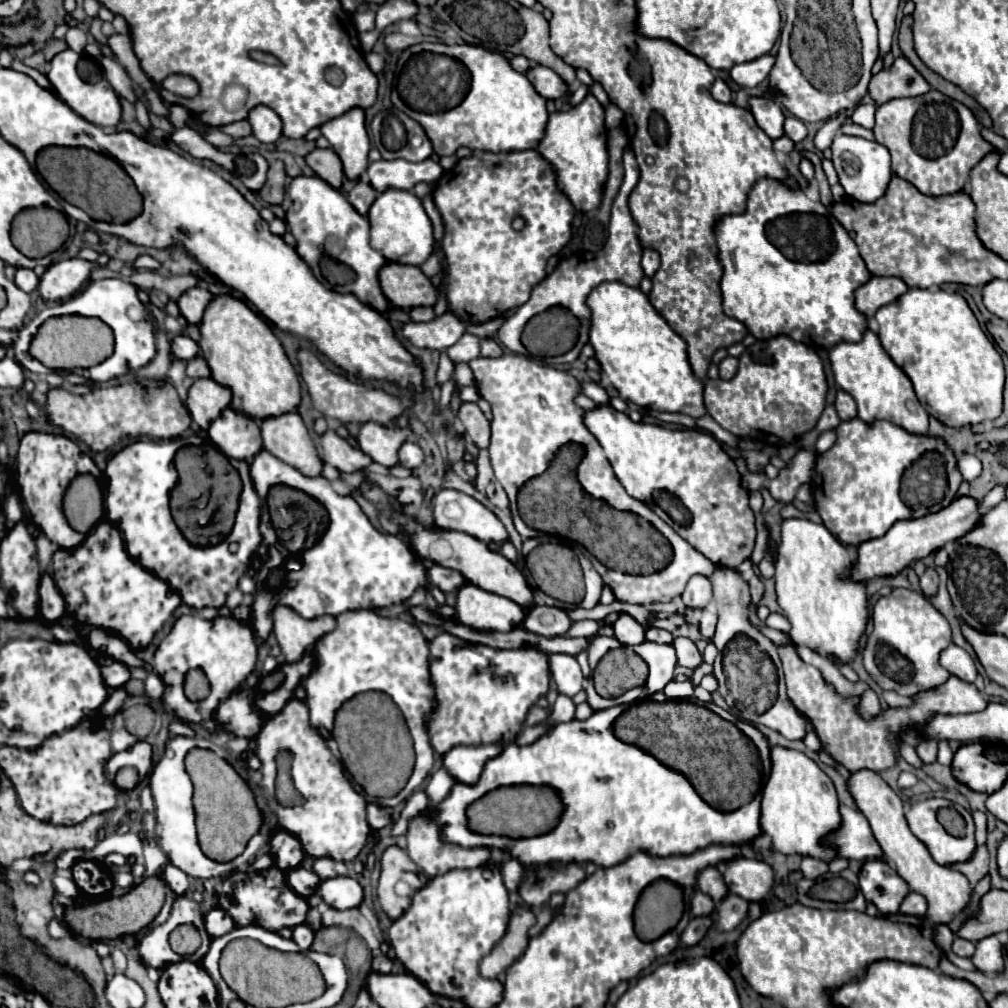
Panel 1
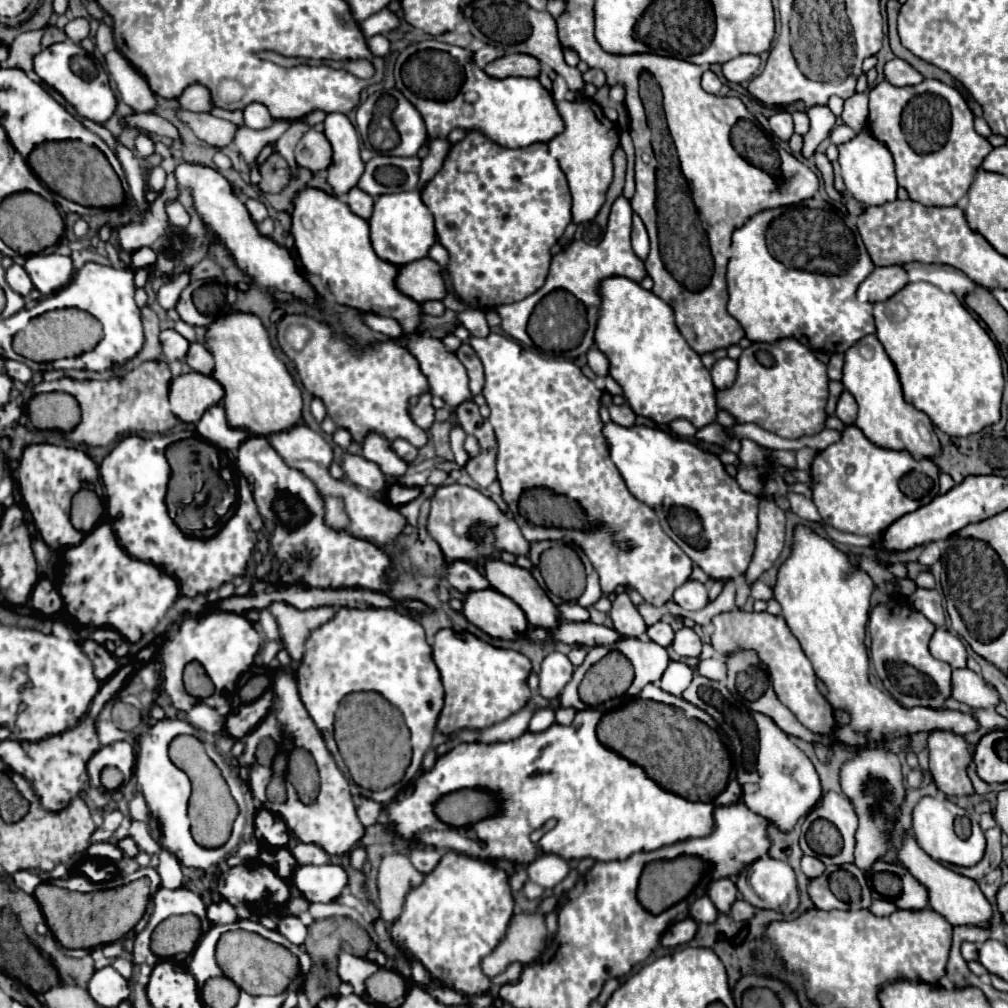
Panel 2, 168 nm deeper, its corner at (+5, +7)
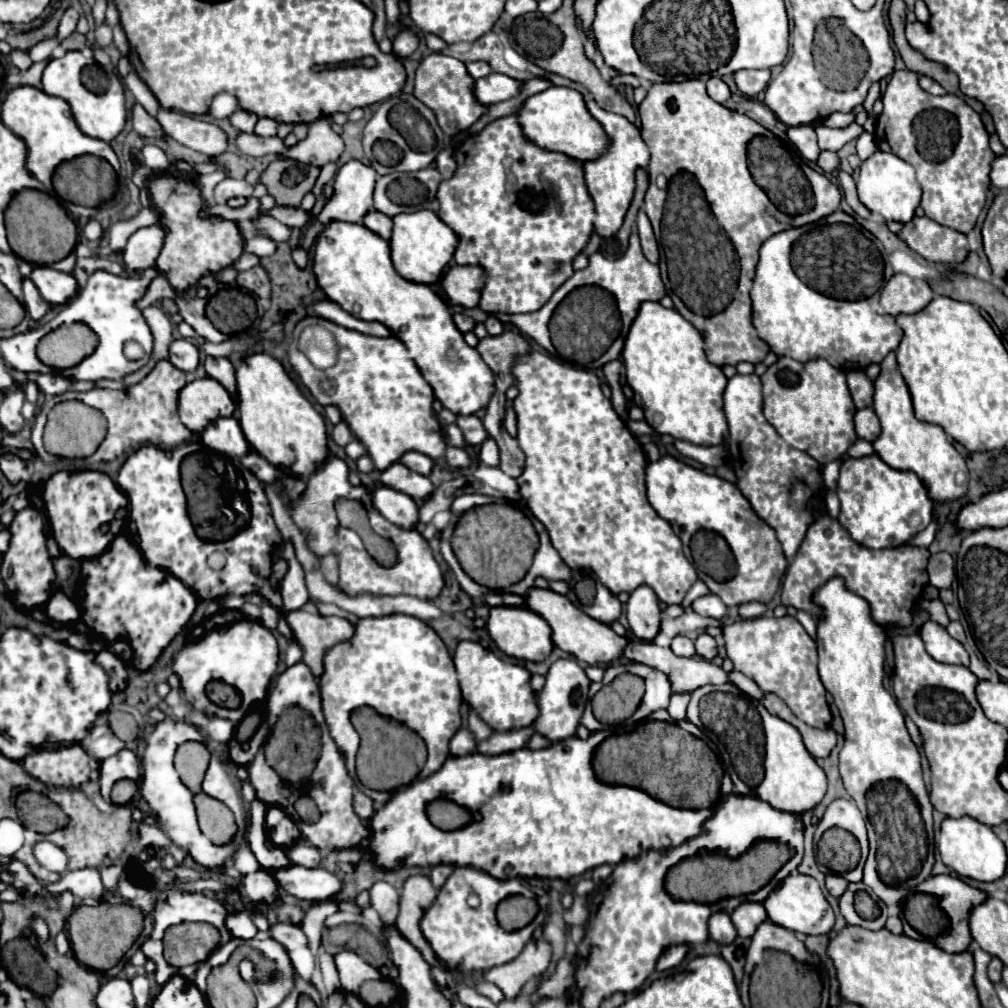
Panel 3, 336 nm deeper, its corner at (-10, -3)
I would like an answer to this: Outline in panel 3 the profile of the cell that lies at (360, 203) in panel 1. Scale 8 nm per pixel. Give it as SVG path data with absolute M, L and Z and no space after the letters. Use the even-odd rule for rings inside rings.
M370 210L370 212L364 216L362 224L364 224L368 230L372 230L374 234L378 234L380 238L384 238L384 240L390 240L390 236L392 236L392 220L390 220L386 214L378 212L378 210Z

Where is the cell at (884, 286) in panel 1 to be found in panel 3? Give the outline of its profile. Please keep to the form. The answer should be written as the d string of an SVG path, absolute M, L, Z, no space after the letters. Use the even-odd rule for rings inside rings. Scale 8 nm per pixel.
M894 274L882 290L880 312L890 316L916 314L924 310L924 306L928 306L932 298L934 292L926 280L916 280L906 274Z

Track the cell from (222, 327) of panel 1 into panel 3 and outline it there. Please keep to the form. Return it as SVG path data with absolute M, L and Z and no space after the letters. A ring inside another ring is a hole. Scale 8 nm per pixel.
M252 354L236 370L236 380L240 426L248 444L262 458L268 458L272 466L280 466L280 470L288 470L288 474L296 474L296 478L312 474L330 454L326 424L314 406L300 394L282 364L268 354Z

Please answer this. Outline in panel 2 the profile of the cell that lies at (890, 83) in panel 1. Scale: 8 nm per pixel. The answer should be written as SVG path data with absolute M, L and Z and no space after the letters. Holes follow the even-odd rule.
M901 58L889 60L883 68L883 74L885 74L885 80L893 86L915 86L923 82L923 76Z

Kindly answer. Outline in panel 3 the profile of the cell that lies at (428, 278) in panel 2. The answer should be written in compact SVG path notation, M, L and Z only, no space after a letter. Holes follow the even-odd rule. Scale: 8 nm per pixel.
M452 266L446 272L442 286L452 304L474 308L480 302L480 290L484 286L484 268L482 266Z

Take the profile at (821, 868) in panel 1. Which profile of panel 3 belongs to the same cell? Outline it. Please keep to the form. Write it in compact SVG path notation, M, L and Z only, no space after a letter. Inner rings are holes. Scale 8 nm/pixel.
M830 874L830 876L826 876L826 888L828 888L828 892L830 892L832 896L840 898L840 896L844 894L844 890L848 888L848 880L840 878L838 874Z

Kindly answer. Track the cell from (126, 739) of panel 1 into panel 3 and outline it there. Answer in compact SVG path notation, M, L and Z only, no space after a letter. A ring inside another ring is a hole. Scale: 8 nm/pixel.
M100 714L100 716L96 718L94 726L90 728L88 736L80 742L80 746L82 746L92 758L96 758L98 762L102 762L102 760L106 760L108 756L118 754L118 752L124 750L124 748L136 750L136 748L138 748L138 742L122 742L122 740L118 740L118 738L112 734L110 726L108 726L106 714Z

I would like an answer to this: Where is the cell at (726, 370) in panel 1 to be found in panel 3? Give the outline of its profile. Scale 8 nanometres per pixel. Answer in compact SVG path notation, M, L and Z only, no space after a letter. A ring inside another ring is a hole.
M736 374L728 380L726 392L724 392L724 412L730 426L730 438L726 442L726 450L728 450L728 462L732 464L736 474L736 486L740 488L744 498L750 502L754 512L776 532L776 538L780 540L786 558L792 558L800 542L804 540L808 526L814 522L816 512L824 508L826 486L822 482L822 464L818 464L806 452L800 452L788 446L780 438L780 434L774 430L774 426L766 422L762 414L762 382L758 374L748 374L748 376Z

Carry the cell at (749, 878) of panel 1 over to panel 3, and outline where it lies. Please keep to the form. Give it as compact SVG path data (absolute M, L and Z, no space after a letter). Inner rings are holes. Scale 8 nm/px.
M792 872L778 890L774 890L766 900L764 900L764 908L768 912L768 918L788 930L800 932L800 934L830 934L830 930L834 928L834 912L828 904L828 900L824 898L820 884L812 878L812 876L804 876L800 872Z

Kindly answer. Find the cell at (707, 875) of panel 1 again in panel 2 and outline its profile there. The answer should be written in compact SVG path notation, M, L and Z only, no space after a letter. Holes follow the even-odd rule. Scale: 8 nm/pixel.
M719 878L709 884L707 896L713 900L713 904L717 906L719 912L727 914L731 904L737 900L737 888L729 878Z

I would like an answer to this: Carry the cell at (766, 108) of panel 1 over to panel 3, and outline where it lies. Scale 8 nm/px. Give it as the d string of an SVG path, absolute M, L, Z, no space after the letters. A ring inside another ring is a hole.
M807 124L788 128L788 138L800 150L800 154L806 160L810 160L810 162L816 162L818 160L818 156L820 156L822 150L818 148L813 125Z

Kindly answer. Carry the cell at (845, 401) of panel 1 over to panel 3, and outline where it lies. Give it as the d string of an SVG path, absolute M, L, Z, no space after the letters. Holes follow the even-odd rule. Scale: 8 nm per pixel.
M872 408L858 410L854 422L856 422L856 434L862 440L874 442L876 440L876 434L880 434L880 422L878 422L876 412Z

